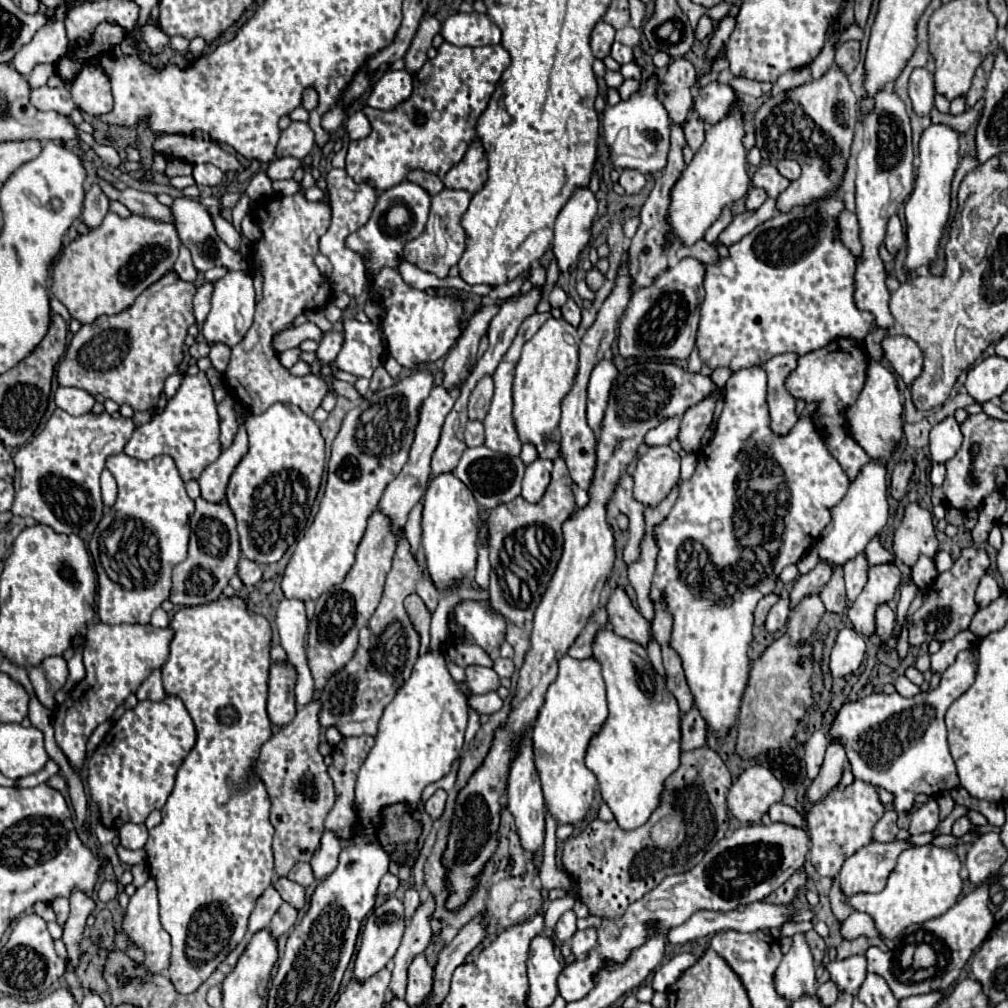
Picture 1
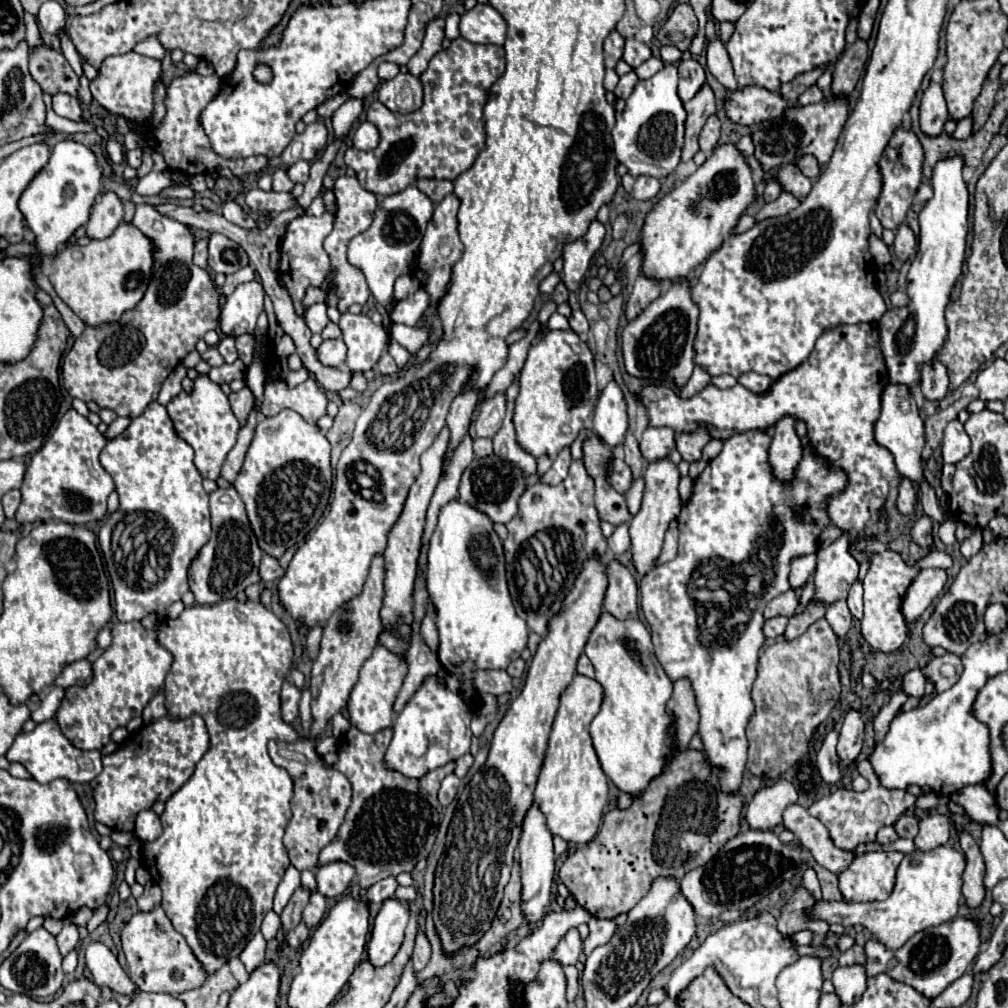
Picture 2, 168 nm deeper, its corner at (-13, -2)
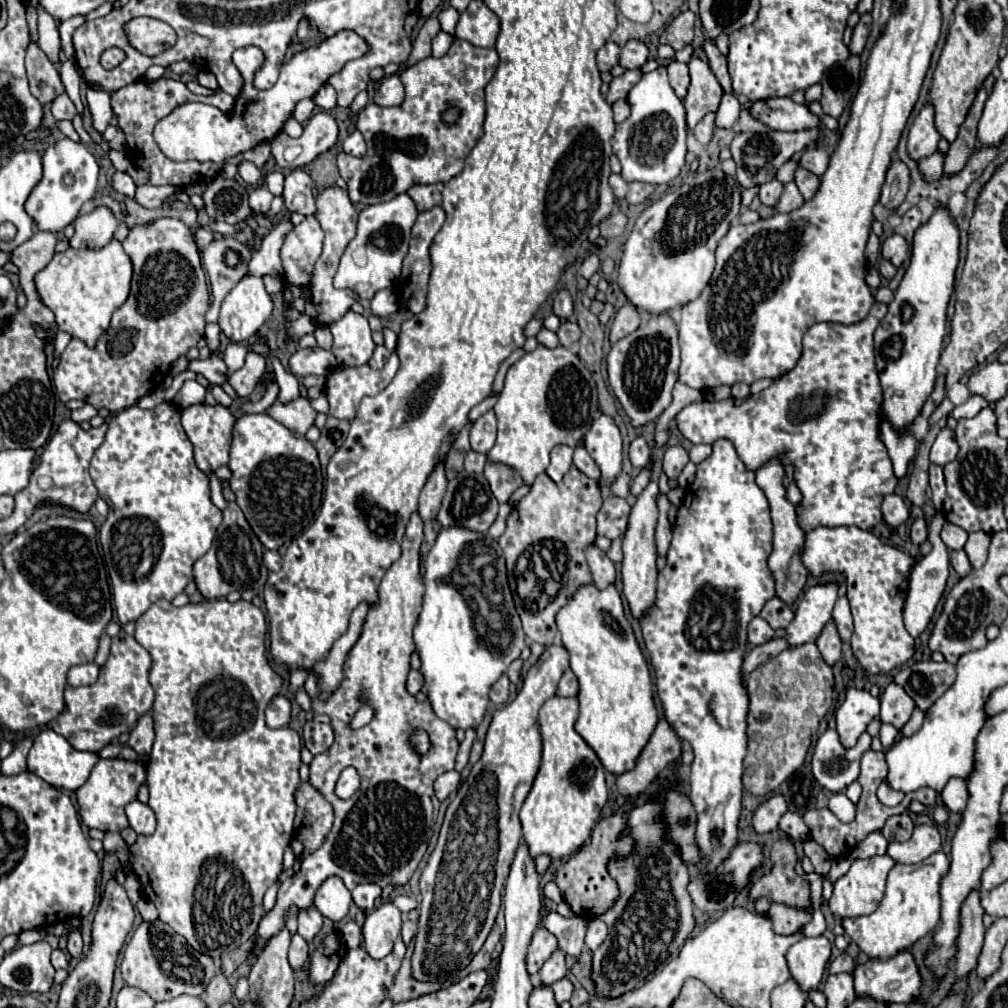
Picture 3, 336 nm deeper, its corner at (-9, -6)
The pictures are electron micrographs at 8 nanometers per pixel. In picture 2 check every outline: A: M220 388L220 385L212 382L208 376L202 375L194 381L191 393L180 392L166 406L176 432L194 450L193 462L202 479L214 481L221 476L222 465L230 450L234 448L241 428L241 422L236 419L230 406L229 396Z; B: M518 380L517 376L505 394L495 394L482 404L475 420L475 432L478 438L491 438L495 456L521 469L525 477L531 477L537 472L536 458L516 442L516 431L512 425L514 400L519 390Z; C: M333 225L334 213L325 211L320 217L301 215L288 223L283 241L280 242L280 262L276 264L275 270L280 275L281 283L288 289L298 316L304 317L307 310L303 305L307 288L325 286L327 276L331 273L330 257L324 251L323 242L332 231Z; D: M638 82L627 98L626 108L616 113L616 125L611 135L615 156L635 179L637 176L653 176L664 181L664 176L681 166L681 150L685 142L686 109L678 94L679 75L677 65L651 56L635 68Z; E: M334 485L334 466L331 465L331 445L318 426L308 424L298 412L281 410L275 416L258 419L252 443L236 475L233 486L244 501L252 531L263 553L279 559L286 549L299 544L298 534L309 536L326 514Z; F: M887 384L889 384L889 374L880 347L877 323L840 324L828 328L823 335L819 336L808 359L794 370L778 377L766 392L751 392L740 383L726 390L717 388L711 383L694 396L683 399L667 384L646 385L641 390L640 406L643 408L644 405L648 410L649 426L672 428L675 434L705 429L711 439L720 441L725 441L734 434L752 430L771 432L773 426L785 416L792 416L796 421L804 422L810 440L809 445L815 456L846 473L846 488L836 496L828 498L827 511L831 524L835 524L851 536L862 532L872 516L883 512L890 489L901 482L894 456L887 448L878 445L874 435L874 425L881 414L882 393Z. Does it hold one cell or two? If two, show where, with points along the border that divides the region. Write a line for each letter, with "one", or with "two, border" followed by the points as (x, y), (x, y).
A: one
B: two, border (505, 394), (506, 409), (504, 417), (493, 438)
C: one
D: two, border (665, 63), (657, 72), (649, 77), (639, 79)
E: one
F: one

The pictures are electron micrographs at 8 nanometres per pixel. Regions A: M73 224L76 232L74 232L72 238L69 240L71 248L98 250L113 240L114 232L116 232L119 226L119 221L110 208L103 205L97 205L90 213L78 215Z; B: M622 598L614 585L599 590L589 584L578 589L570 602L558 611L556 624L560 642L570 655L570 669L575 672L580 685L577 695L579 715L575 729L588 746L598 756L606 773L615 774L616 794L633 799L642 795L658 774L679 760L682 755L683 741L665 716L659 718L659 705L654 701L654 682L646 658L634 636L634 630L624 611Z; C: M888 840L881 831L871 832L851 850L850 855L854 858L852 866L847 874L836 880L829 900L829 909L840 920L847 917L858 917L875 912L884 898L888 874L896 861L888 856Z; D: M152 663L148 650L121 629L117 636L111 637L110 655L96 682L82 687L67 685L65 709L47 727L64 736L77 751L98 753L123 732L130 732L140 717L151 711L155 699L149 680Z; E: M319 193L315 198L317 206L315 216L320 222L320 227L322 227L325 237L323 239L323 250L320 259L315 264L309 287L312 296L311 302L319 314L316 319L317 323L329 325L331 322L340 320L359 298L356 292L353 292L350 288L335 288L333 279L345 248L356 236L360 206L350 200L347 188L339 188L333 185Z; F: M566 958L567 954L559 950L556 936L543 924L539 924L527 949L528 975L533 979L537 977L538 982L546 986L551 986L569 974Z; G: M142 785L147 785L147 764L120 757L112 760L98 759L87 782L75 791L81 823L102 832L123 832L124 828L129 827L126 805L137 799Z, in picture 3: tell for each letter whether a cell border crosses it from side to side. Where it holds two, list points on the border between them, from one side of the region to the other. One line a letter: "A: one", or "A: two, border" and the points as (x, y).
A: one
B: two, border (659, 718), (634, 767), (616, 776)
C: two, border (886, 854), (870, 857), (854, 859)
D: one
E: one
F: two, border (558, 949), (543, 962), (538, 970), (537, 977)
G: one

